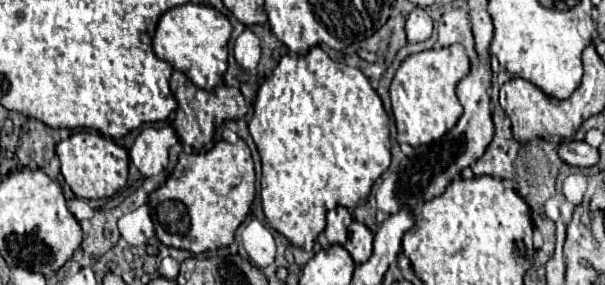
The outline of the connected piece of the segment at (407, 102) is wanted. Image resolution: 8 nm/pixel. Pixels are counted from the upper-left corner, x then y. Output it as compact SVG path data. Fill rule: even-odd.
M461 44L409 54L397 68L395 78L391 82L391 102L397 124L397 142L407 142L413 148L417 148L435 142L445 132L449 132L457 124L457 118L463 114L455 90L467 74L469 74L469 58Z

